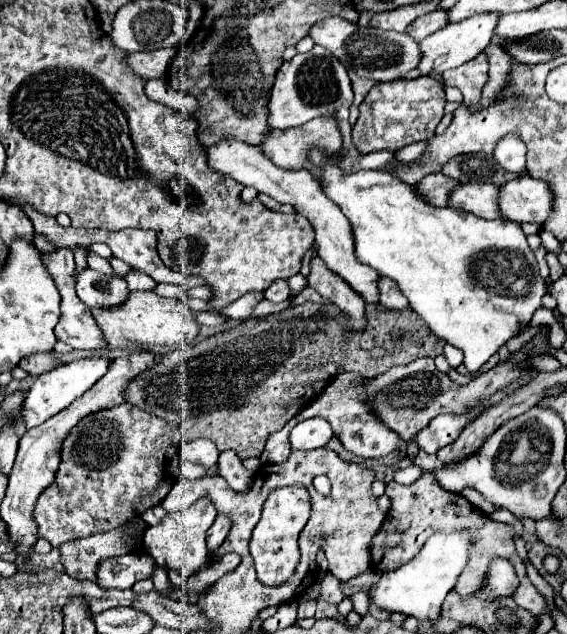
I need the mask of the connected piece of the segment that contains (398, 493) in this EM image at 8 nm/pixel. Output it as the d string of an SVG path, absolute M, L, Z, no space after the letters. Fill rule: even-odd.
M424 473L416 483L408 485L408 487L392 481L392 483L387 484L385 494L392 499L392 507L390 507L388 515L386 515L386 521L382 523L380 531L382 533L386 533L386 531L402 533L402 545L394 547L394 549L382 549L382 553L376 553L378 545L374 545L374 541L372 541L372 547L370 547L372 553L370 555L372 555L372 569L374 571L394 571L400 565L408 563L410 559L414 559L420 553L420 547L424 547L426 539L434 533L450 533L450 531L464 531L466 529L474 537L472 537L472 551L470 551L468 565L460 573L460 577L456 581L456 587L454 587L458 591L458 595L466 597L468 593L472 593L472 583L478 583L478 587L482 587L484 575L488 571L488 563L494 557L506 557L516 567L516 573L518 573L518 579L520 579L520 585L514 593L516 605L530 611L532 615L540 615L544 611L544 597L530 583L530 579L526 575L526 565L516 553L516 545L514 545L516 533L514 533L512 525L492 521L488 515L484 515L478 507L474 507L460 493L456 495L456 503L454 503L454 493L444 491L436 483L434 475L430 475L430 473Z

